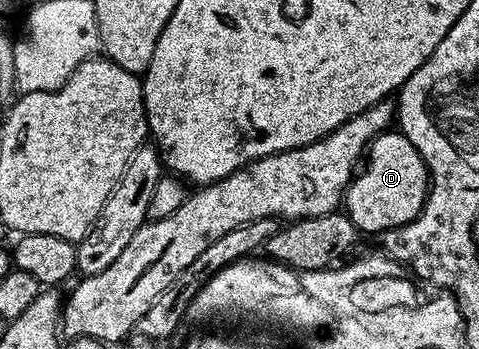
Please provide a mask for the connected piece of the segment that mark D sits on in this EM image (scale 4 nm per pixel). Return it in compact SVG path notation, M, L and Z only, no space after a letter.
M386 130L377 133L375 139L369 143L363 167L354 175L345 192L343 208L351 218L351 222L355 222L358 233L380 234L386 232L388 228L398 228L404 224L410 224L423 210L428 197L429 167L423 162L419 150L415 150L415 146L411 146L409 139L400 130Z

